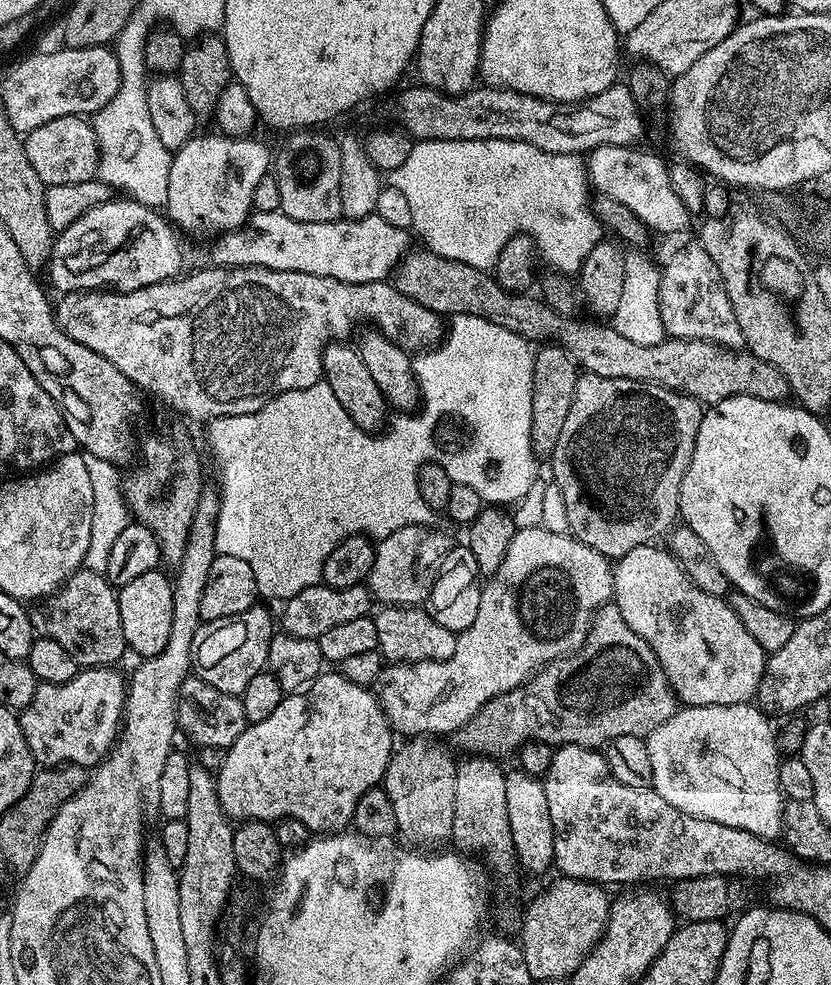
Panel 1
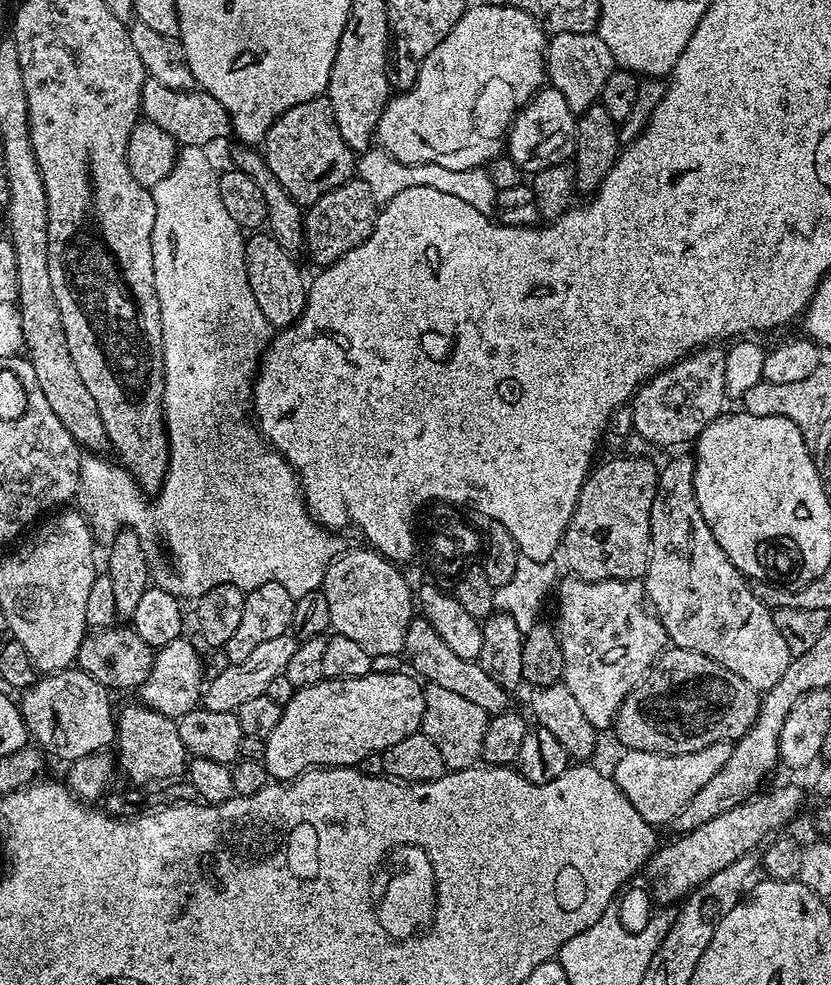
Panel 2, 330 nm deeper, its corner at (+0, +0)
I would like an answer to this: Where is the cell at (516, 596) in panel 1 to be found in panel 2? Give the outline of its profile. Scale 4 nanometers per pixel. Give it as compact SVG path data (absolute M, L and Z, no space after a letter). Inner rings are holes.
M569 574L559 581L554 592L556 598L556 622L565 666L562 682L574 694L582 714L590 718L597 730L611 729L616 723L624 700L636 689L636 685L648 675L653 664L669 643L664 623L650 607L643 583L640 580L584 580L577 574Z

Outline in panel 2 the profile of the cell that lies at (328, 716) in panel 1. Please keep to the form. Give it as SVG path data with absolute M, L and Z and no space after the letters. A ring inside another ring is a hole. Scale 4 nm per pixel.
M373 670L362 677L323 679L314 686L298 688L294 698L283 705L278 726L263 741L262 763L273 781L287 782L301 776L310 768L350 768L363 765L367 756L382 754L402 738L410 738L421 731L424 723L424 688L415 675L403 676L400 672Z

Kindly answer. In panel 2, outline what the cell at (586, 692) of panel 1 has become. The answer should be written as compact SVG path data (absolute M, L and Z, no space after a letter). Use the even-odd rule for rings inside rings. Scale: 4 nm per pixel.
M672 646L657 659L648 675L624 700L616 716L614 733L625 744L623 747L633 752L661 752L663 756L697 752L711 744L741 740L758 718L761 699L761 693L752 688L750 682L726 670L726 666L714 662L714 658Z

